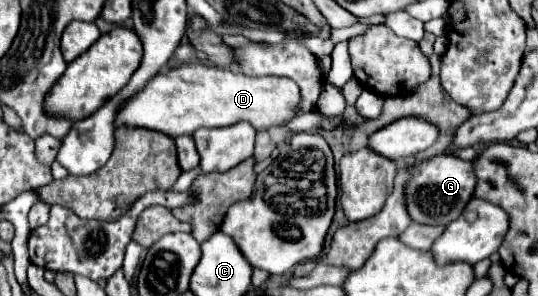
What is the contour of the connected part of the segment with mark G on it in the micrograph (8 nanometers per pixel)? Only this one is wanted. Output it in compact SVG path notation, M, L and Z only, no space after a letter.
M437 154L429 160L415 164L411 184L407 184L407 210L411 218L419 224L447 226L449 222L459 218L459 214L473 196L475 184L477 184L477 176L473 172L471 162L465 162L457 156Z

